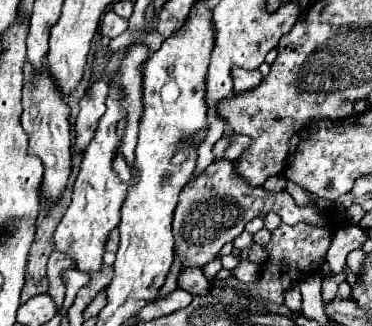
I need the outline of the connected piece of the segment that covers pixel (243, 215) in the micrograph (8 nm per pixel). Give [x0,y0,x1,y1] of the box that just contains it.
[165,160,327,292]

